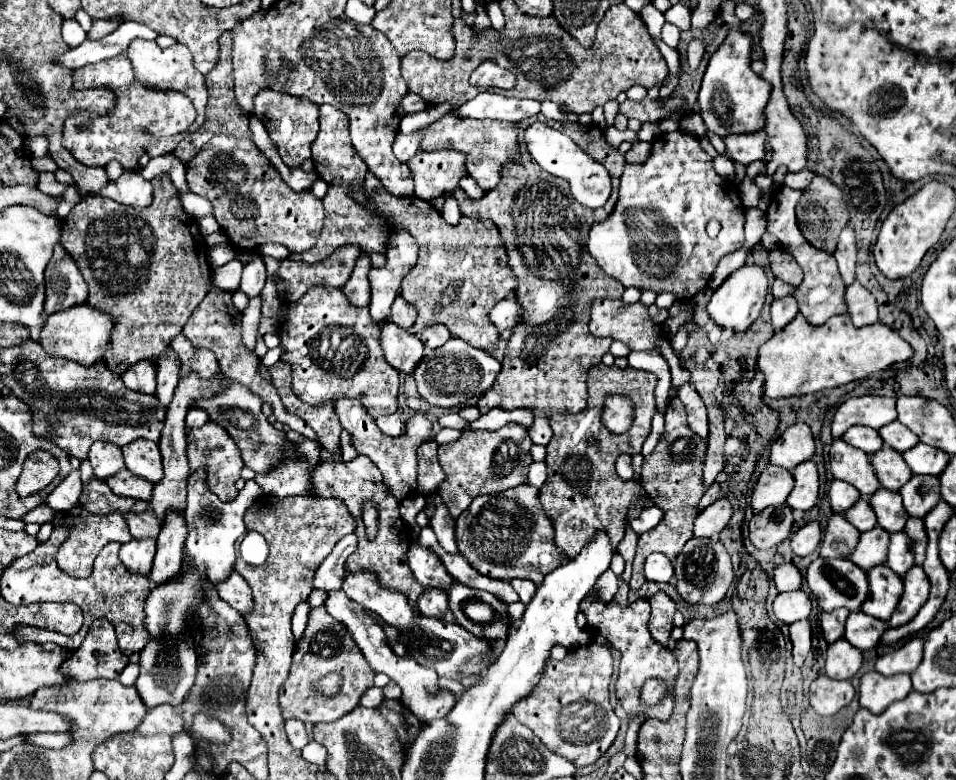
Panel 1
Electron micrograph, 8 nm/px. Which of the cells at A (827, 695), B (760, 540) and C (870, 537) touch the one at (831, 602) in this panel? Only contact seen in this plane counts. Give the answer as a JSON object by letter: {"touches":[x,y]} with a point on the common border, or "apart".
{"A":"apart","B":"apart","C":{"touches":[857,564]}}

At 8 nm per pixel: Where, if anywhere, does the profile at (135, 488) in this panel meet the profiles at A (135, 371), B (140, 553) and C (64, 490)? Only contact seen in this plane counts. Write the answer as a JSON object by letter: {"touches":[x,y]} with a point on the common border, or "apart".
{"A":"apart","B":"apart","C":"apart"}

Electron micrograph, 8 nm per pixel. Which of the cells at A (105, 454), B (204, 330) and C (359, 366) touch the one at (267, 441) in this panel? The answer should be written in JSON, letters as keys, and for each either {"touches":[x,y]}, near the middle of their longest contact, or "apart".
{"A":"apart","B":{"touches":[247,387]},"C":"apart"}

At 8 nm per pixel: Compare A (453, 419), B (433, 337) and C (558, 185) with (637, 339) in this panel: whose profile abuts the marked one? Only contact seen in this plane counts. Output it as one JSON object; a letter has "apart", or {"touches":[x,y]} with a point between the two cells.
{"A":"apart","B":"apart","C":{"touches":[589,317]}}

